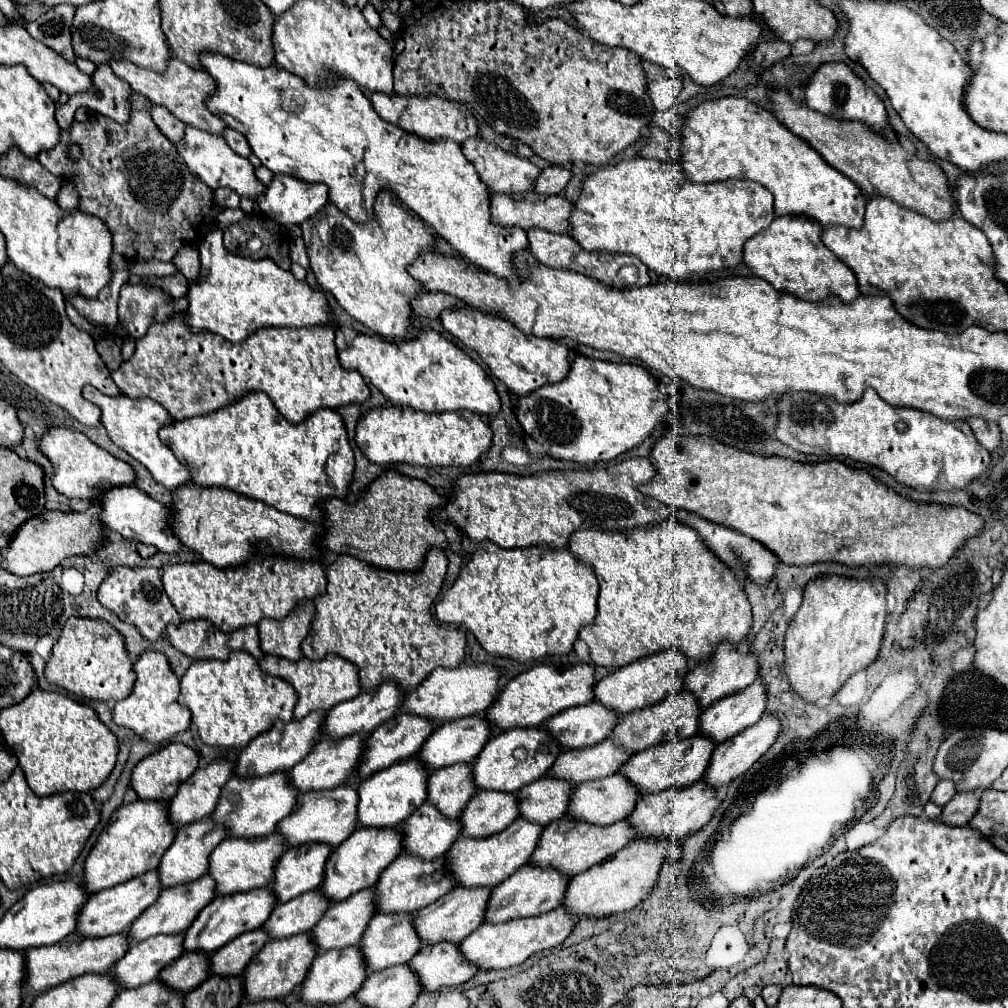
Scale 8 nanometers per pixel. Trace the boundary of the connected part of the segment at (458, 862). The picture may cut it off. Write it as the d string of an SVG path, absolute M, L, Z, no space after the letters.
M517 818L511 826L507 826L503 832L493 834L489 838L459 838L453 848L447 852L447 870L457 878L461 886L497 886L515 870L519 870L523 864L529 862L533 850L537 848L537 842L543 832L543 824L529 822L527 818Z

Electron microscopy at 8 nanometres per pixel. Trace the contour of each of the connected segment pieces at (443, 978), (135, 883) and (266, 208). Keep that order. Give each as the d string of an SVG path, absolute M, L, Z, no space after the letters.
M437 942L423 946L409 962L419 974L425 992L435 992L441 986L459 986L477 974L477 966L467 962L461 954L459 944Z
M149 870L133 880L127 880L123 884L117 884L113 888L101 890L97 894L91 894L91 898L85 902L79 922L77 922L77 932L91 936L91 938L101 938L101 936L111 936L111 934L121 934L129 932L131 924L141 916L145 908L149 908L161 894L161 878L157 876L157 870Z
M275 174L265 194L257 196L257 208L283 226L301 224L329 202L325 184L303 182L289 174Z

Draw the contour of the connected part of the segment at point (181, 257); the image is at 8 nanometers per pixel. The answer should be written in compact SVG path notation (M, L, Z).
M183 246L171 262L187 280L195 280L199 276L199 252L195 248Z

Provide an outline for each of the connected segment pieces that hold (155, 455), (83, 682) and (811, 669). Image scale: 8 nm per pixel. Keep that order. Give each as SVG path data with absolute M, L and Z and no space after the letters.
M93 386L83 388L83 398L101 408L101 424L105 426L109 438L121 450L125 450L129 456L133 456L137 462L141 462L157 482L161 482L169 490L173 490L175 486L181 486L185 482L191 482L189 472L181 466L181 462L175 458L175 454L157 438L157 430L161 426L171 424L171 416L167 414L167 410L161 404L153 402L151 398L131 398L127 394L105 396Z
M69 618L63 624L61 636L53 646L53 656L45 666L45 678L71 694L103 702L123 700L131 694L135 684L135 672L125 650L123 634L105 620L93 618Z
M829 574L805 586L803 604L789 622L785 636L785 672L793 692L805 702L833 698L845 680L867 668L879 654L887 616L883 580L857 580Z

